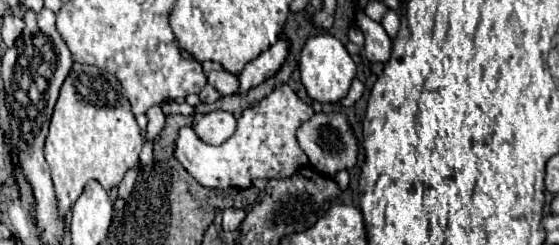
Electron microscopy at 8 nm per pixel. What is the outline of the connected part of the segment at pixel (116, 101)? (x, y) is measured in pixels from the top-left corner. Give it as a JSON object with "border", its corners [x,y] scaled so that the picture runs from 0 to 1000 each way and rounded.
{"border":[[[131,257],[127,298],[109,347],[81,576],[81,649],[91,682],[109,869],[123,861],[163,731],[177,739],[188,771],[213,755],[224,706],[245,673],[252,600],[252,527],[209,314],[166,265]]]}

